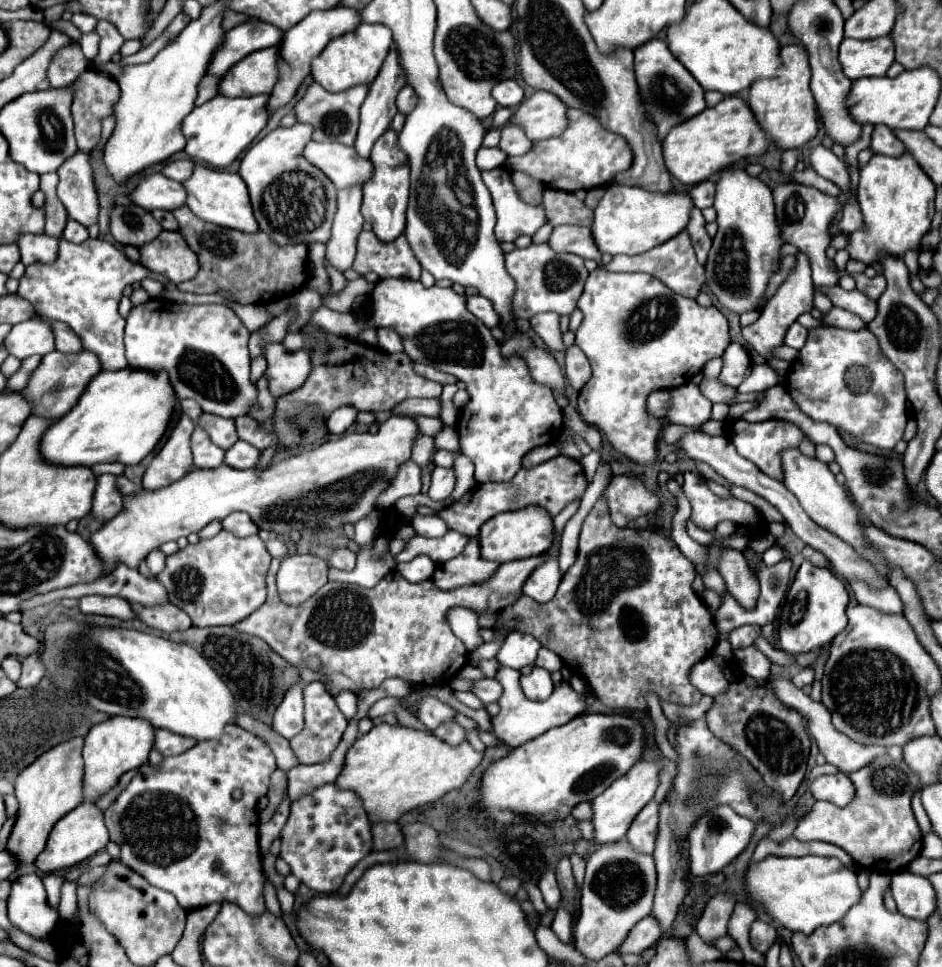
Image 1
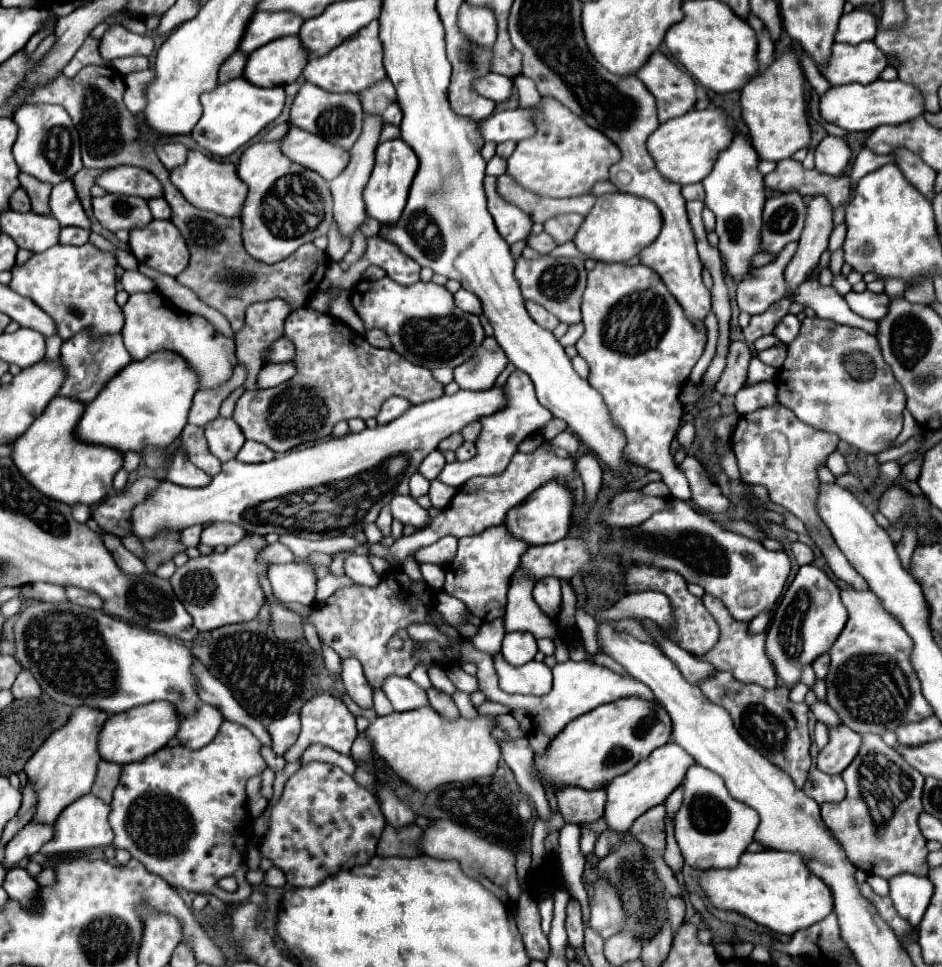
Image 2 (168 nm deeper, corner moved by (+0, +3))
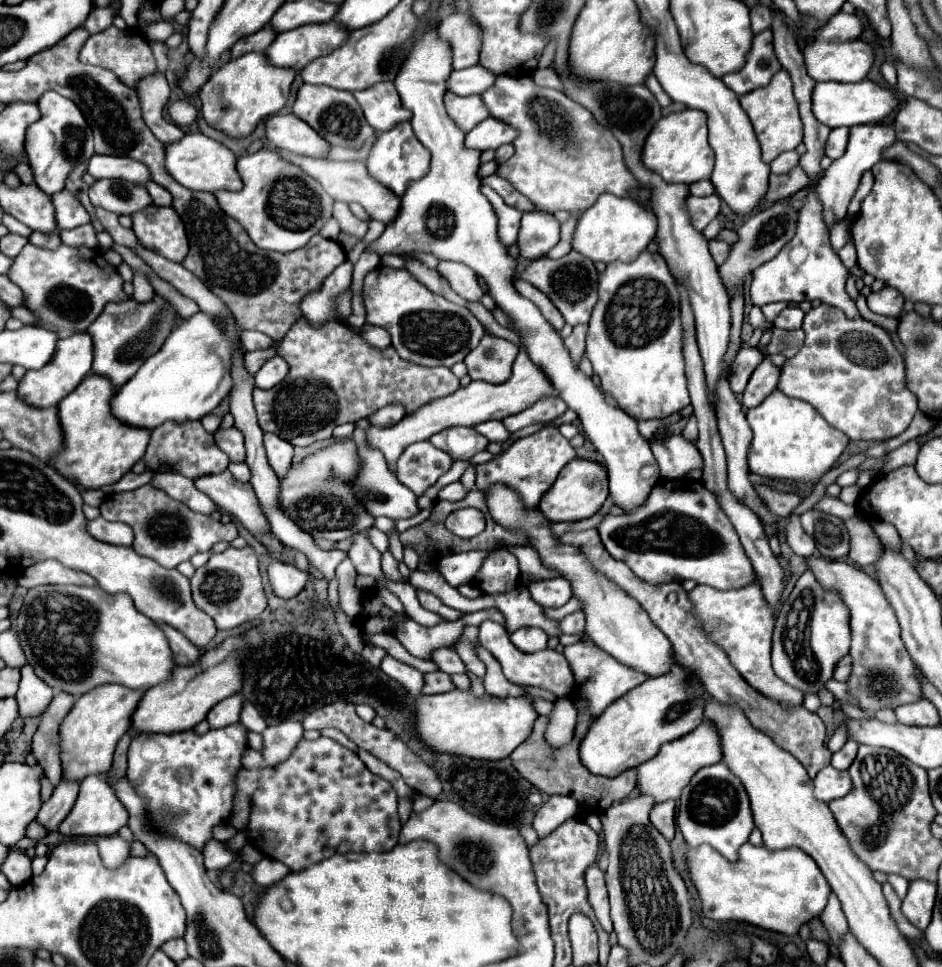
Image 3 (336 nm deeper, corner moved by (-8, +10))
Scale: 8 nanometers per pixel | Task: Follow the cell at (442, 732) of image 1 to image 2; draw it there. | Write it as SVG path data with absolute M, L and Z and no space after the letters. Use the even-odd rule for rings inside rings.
M434 687L428 689L428 699L430 699L430 707L436 713L440 713L444 719L456 719L456 717L460 717L460 713L458 713L452 697L440 693L438 689L434 689Z

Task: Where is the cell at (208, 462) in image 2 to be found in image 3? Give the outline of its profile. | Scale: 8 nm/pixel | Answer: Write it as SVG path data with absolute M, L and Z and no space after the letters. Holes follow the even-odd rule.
M200 420L164 422L162 426L154 428L144 462L152 472L178 472L190 480L196 480L206 474L220 474L230 464L228 456L220 448L216 448L214 436L204 430Z

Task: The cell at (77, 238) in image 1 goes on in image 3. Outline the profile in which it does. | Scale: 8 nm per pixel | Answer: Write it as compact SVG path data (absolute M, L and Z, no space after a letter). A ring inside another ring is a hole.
M84 224L84 226L78 226L78 228L72 228L72 230L62 230L60 232L60 238L66 246L72 246L72 248L80 248L80 246L86 246L90 250L94 250L98 246L98 240L96 240L96 232L92 228L92 224Z

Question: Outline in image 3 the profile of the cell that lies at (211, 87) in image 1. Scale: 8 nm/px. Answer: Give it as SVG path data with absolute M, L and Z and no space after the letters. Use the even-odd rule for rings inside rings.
M266 24L262 30L254 32L254 34L250 34L250 36L240 38L240 40L232 46L230 54L232 54L232 58L236 58L236 56L248 54L248 52L266 52L266 48L274 42L274 38L276 38L274 28L272 28L270 24Z

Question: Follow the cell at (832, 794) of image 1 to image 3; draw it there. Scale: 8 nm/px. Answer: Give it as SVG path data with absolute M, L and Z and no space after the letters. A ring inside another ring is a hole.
M826 766L824 770L818 772L818 776L814 778L814 796L820 802L832 802L836 798L842 798L850 792L852 788L852 780L848 772L840 772L832 766Z

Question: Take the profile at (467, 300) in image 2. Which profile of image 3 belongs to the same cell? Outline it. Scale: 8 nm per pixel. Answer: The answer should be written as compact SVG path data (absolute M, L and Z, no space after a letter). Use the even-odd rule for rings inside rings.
M440 260L436 270L450 282L452 290L458 296L462 296L470 302L478 302L484 296L484 290L478 282L476 272L464 264L460 264L460 262L452 262L452 264L446 264L446 262L448 260Z

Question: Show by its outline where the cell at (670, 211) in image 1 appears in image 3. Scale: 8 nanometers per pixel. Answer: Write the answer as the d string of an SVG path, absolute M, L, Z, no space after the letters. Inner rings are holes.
M602 194L594 206L590 206L578 220L576 230L574 230L574 240L572 240L572 250L584 254L592 262L632 262L636 256L646 250L646 246L654 240L656 236L656 216L642 208L632 198L616 198L612 194Z

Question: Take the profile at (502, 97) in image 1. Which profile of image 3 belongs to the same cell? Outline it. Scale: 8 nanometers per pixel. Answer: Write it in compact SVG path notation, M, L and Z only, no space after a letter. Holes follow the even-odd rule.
M470 66L464 70L452 70L450 78L446 80L448 92L458 96L470 96L484 92L490 84L494 84L494 72L486 70L484 66Z

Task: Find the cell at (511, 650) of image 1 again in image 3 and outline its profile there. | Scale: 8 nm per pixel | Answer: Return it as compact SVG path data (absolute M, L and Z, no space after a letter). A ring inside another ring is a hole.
M520 628L510 634L510 640L522 652L538 652L546 648L548 636L540 628Z

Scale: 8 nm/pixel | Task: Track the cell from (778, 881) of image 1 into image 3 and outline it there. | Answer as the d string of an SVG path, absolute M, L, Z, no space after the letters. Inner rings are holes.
M746 842L740 848L738 860L730 862L714 848L702 844L698 848L688 848L686 866L706 918L716 922L748 922L786 936L798 934L804 922L820 916L830 894L824 874L800 848L768 850L766 846Z

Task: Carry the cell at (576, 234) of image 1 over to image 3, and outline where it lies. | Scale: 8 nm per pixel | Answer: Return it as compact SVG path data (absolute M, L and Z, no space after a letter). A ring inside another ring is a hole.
M524 212L518 232L520 256L536 260L546 256L560 240L560 222L550 212Z

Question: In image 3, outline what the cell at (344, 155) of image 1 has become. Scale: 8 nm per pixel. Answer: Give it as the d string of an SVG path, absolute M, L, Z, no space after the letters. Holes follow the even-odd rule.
M274 114L266 118L264 126L266 126L266 140L280 150L324 158L330 148L328 144L324 144L324 140L320 140L320 136L316 136L316 132L312 132L312 128L308 128L308 124L304 124L304 120L292 114L286 116Z

